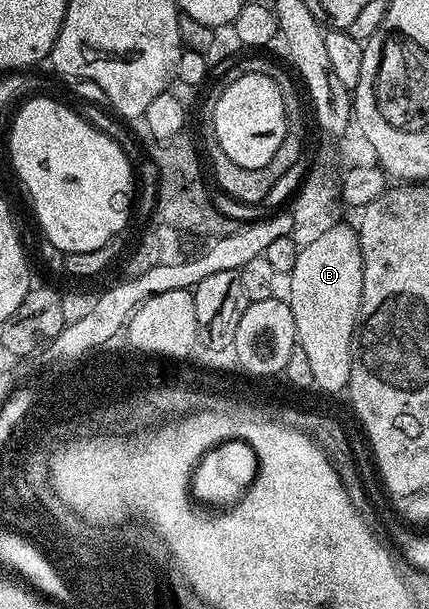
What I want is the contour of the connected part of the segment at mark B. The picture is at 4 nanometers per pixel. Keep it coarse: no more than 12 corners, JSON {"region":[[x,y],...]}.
{"region":[[357,230],[303,246],[288,276],[296,343],[322,391],[350,386],[364,289]]}

